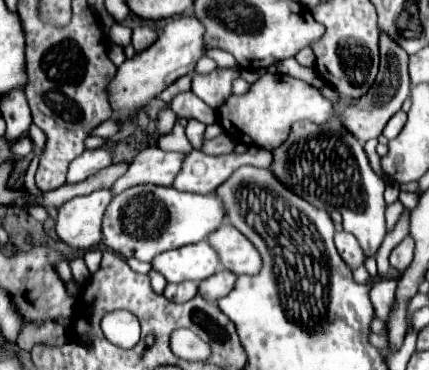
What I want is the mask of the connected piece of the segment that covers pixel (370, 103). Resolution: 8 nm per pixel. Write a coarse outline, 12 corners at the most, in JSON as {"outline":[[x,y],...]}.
{"outline":[[380,33],[380,71],[342,125],[366,143],[410,95],[408,55]]}

